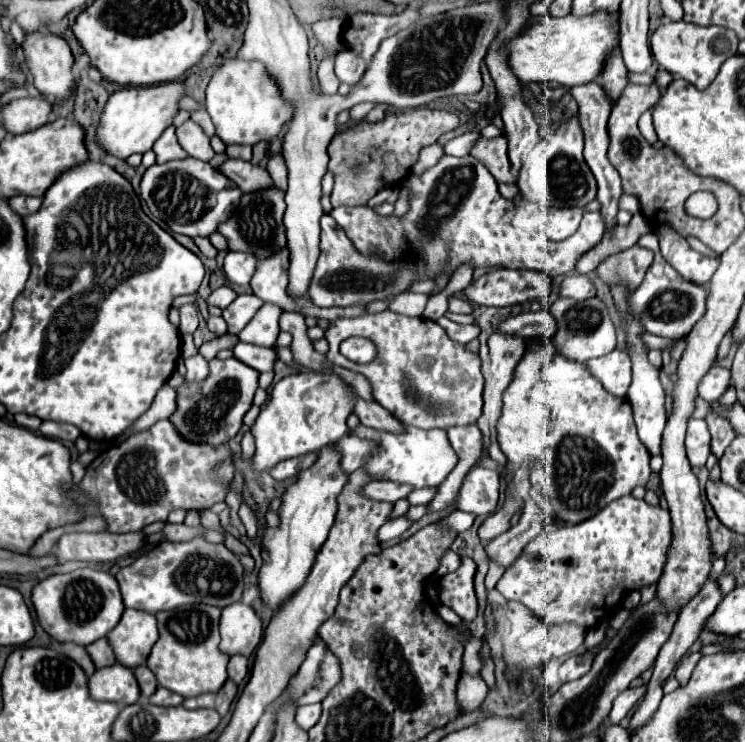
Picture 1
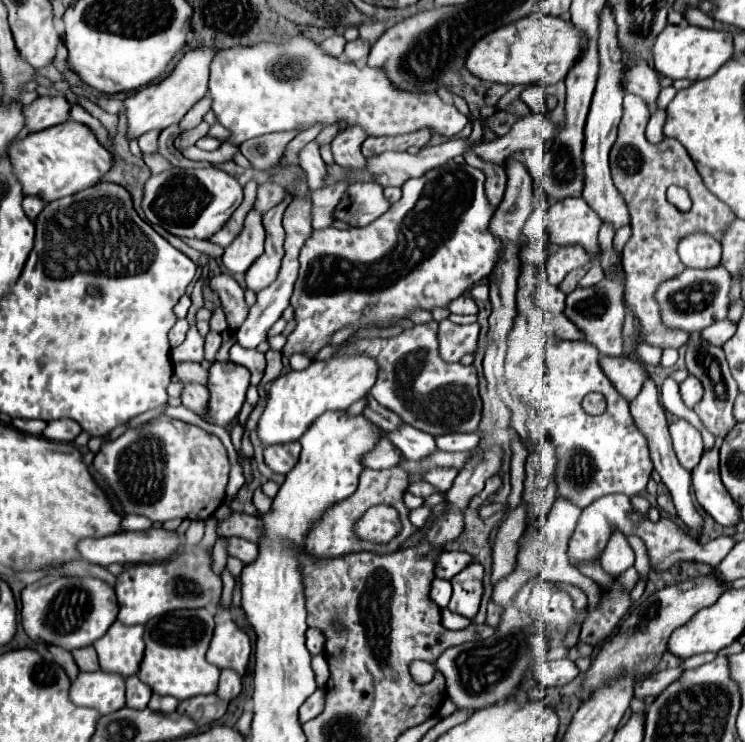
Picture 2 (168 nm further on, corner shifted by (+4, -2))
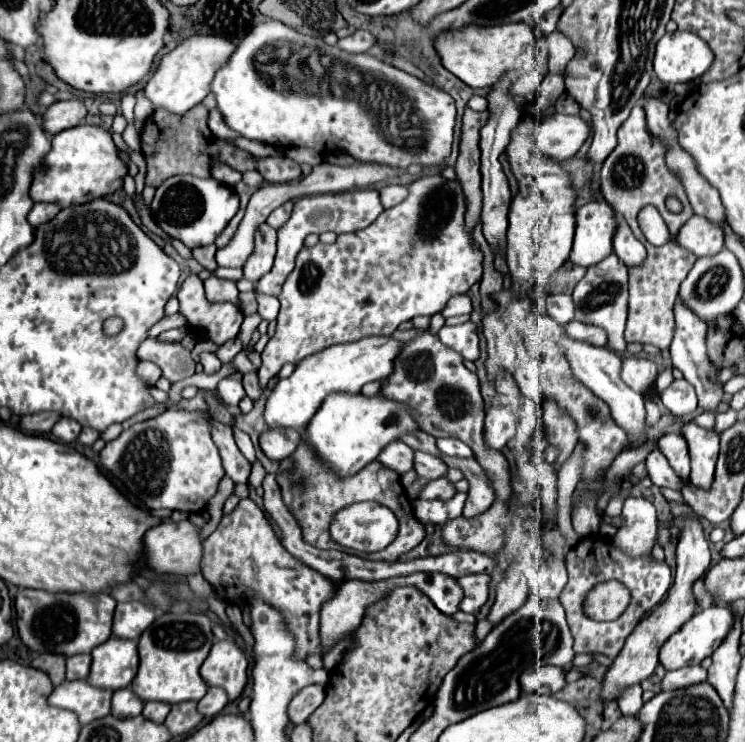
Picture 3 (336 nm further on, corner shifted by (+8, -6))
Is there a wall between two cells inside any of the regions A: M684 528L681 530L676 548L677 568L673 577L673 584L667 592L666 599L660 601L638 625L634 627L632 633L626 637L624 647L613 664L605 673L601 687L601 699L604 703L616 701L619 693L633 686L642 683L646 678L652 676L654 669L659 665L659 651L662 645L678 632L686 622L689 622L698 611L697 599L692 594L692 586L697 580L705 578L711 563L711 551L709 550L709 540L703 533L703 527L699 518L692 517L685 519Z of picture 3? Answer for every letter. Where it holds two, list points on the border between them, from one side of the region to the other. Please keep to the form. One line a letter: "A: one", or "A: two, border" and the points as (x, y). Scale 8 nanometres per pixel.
A: one

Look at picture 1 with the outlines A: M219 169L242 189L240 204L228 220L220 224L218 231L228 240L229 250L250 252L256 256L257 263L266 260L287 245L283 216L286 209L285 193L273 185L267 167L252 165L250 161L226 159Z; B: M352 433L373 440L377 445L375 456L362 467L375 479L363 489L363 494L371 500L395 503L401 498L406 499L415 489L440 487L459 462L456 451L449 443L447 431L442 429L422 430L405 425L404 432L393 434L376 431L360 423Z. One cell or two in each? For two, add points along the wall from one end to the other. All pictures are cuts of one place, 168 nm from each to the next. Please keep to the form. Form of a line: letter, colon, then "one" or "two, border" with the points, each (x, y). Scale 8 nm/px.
A: two, border (273, 186), (258, 191), (243, 193)
B: two, border (375, 480), (389, 479), (401, 483), (409, 483), (415, 488)

